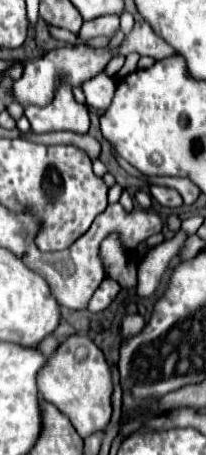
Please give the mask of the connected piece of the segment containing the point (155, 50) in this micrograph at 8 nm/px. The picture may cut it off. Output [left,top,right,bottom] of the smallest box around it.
[114,21,174,59]

